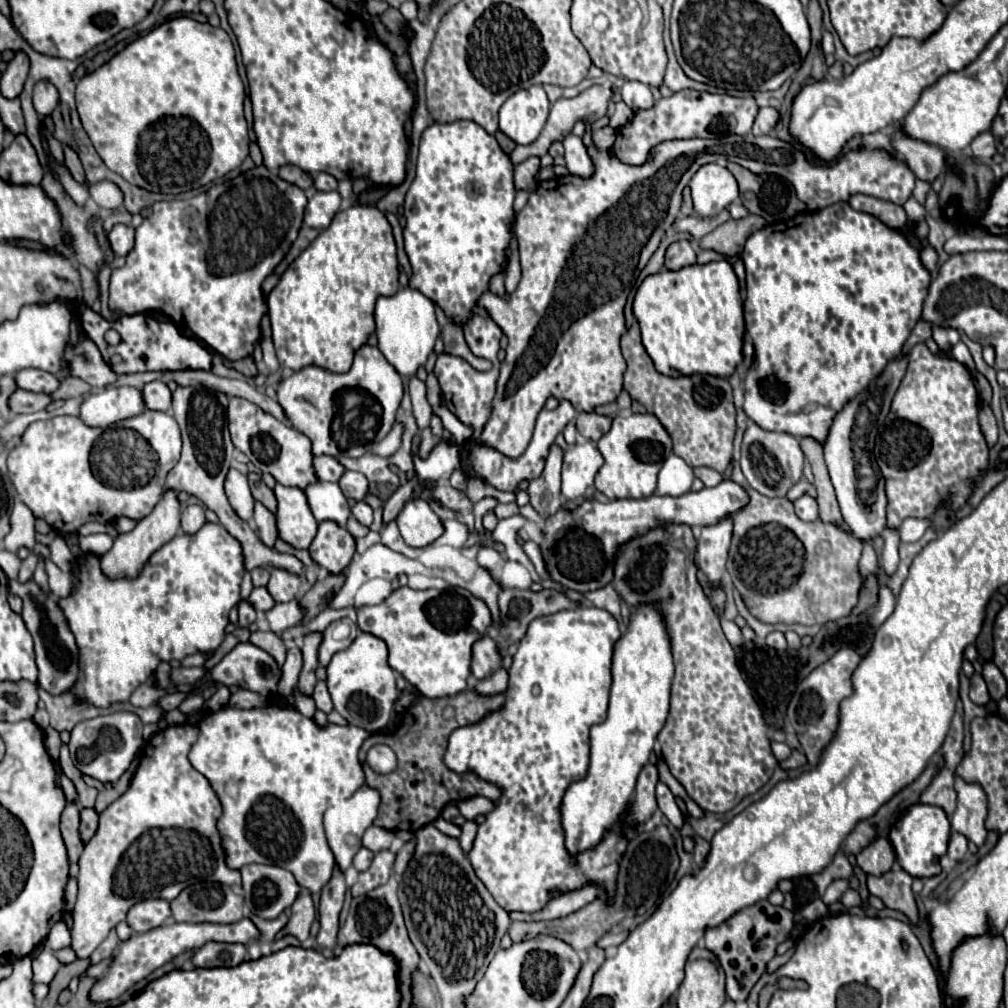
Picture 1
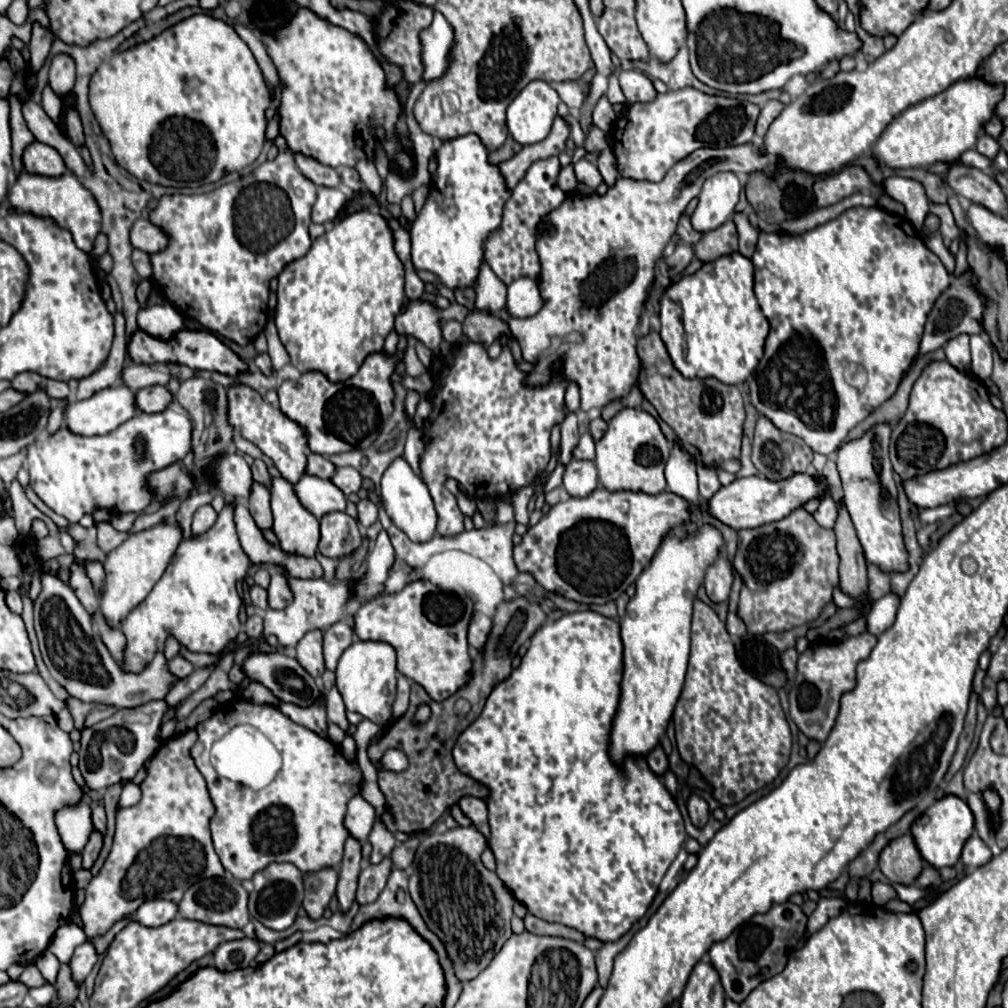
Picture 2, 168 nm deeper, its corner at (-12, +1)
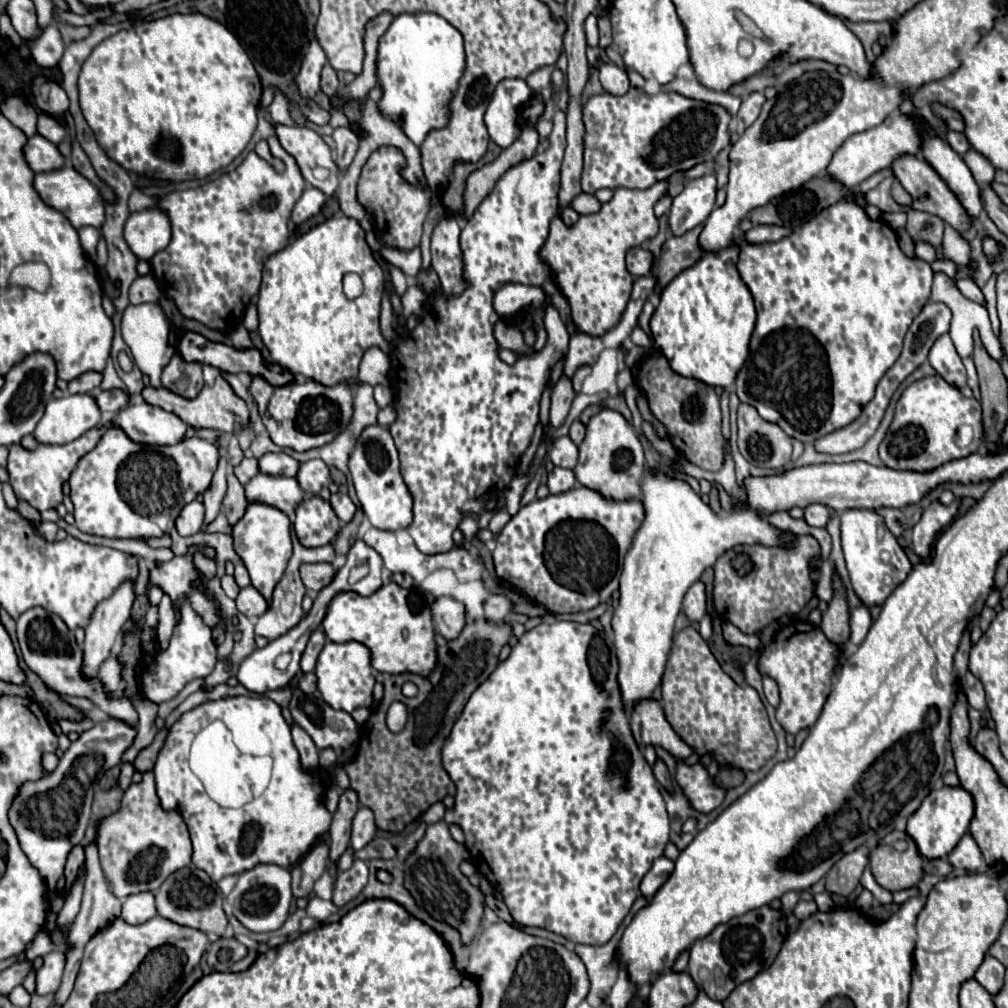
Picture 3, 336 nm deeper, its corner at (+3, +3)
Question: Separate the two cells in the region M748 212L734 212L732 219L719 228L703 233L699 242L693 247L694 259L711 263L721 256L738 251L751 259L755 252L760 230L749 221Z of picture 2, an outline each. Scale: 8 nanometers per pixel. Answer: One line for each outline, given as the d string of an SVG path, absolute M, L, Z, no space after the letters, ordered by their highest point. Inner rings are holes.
M734 212L732 214L733 223L737 228L738 252L751 259L755 252L760 230L754 228L749 221L748 212Z
M727 220L719 228L703 233L699 242L693 247L694 259L711 263L721 256L738 251L737 228L733 220Z

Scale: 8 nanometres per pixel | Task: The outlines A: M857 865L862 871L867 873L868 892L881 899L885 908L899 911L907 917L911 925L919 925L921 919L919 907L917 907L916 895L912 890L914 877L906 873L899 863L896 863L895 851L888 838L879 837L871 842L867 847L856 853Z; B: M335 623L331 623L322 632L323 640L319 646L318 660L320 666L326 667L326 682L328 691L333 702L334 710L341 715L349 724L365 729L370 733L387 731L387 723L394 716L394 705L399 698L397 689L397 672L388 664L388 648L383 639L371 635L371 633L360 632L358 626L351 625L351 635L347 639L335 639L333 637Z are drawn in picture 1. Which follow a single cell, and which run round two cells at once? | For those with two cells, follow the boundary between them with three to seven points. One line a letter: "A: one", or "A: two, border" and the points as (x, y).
A: two, border (895, 862), (879, 875), (867, 874)
B: two, border (359, 631), (345, 648), (339, 650), (330, 659), (326, 667)

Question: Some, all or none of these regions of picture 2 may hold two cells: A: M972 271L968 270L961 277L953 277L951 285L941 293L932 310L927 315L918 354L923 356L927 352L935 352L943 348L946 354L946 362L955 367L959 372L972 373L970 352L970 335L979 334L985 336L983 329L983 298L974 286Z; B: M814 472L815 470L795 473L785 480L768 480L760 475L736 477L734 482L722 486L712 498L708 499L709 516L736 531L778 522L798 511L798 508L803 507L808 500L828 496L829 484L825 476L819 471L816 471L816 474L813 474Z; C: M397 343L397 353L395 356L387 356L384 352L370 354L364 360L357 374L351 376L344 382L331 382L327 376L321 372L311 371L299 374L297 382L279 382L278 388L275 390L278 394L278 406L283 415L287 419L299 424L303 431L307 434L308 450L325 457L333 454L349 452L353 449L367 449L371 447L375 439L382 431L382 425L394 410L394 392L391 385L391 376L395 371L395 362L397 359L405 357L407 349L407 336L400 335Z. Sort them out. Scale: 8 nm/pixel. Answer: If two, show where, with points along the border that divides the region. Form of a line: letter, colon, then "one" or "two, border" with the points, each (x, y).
A: two, border (969, 335), (960, 333), (949, 339), (943, 348)
B: one
C: one

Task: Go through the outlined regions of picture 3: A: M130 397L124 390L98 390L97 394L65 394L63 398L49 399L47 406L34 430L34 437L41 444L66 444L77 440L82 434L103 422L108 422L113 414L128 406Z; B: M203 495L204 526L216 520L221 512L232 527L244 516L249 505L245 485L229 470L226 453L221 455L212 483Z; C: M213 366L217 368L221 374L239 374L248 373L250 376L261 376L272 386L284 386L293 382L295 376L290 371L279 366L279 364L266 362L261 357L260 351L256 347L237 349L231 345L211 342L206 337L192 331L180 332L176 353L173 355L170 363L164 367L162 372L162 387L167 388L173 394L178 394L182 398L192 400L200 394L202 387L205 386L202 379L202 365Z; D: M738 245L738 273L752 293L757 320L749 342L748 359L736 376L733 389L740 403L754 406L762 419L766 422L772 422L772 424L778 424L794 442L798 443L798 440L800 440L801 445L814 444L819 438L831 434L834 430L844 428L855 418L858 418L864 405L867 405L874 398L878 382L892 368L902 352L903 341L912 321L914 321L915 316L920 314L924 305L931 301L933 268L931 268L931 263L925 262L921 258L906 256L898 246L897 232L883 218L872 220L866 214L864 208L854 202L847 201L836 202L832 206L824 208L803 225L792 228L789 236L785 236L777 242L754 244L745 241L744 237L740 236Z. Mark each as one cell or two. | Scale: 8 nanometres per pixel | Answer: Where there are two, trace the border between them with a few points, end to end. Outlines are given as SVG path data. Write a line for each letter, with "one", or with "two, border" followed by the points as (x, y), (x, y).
A: two, border (95, 394), (96, 405), (104, 421)
B: two, border (228, 469), (226, 473), (226, 491), (221, 501), (222, 511)
C: two, border (176, 353), (187, 361), (197, 361), (201, 365)
D: one

